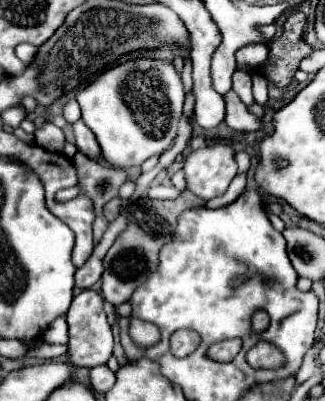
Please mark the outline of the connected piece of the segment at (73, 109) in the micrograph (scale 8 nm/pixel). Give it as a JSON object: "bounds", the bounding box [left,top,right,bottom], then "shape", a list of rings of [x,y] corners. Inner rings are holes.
{"bounds":[63,100,81,122],"shape":[[[71,100],[65,108],[63,108],[63,116],[65,116],[65,120],[67,122],[77,122],[79,118],[81,118],[81,110],[79,110],[79,104],[75,102],[75,100]]]}

